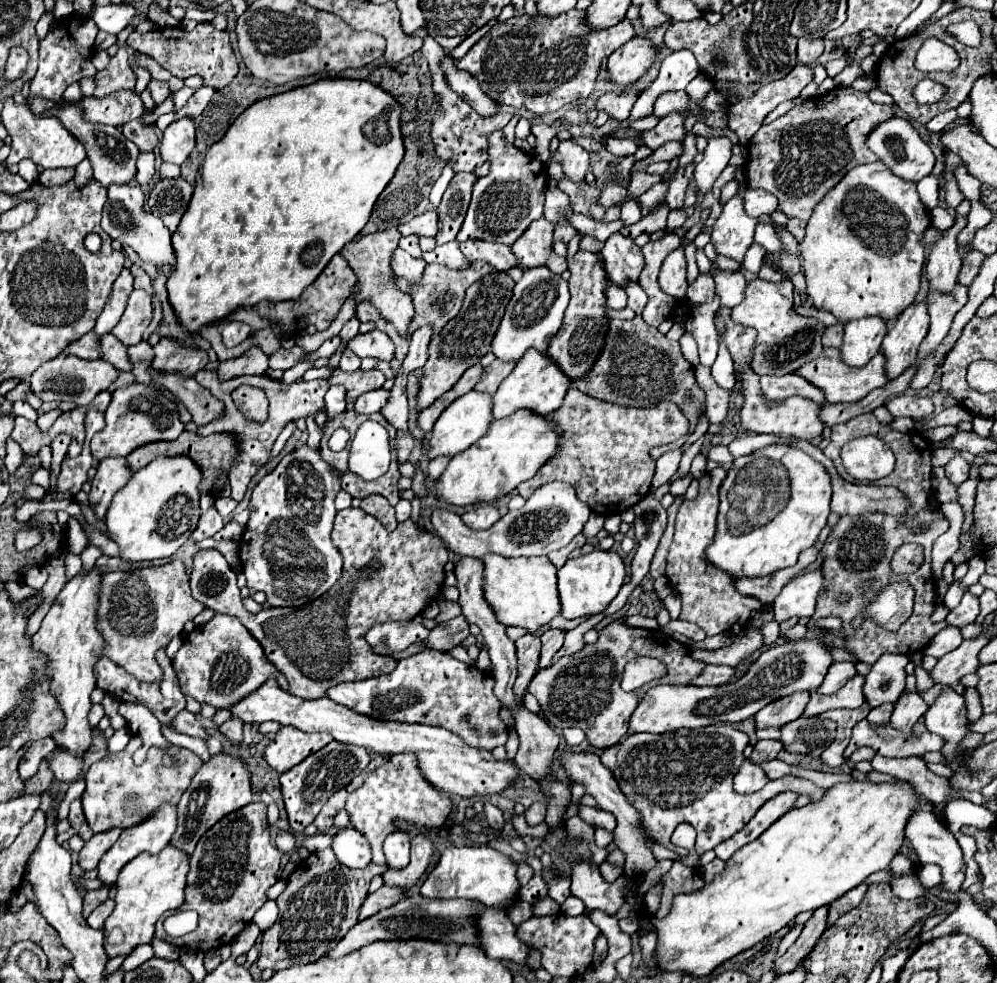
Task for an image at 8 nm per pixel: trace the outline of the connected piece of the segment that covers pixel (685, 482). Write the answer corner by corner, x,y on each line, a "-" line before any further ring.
688,473
688,475
682,477
682,479
672,481
672,485
670,485
670,493
672,493
672,495
684,495
688,489
688,485
690,485
690,481
692,481
692,473

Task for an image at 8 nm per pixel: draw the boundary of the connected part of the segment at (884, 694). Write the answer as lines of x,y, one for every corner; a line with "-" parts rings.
882,655
866,675
864,695
870,707
894,703
906,687
906,655

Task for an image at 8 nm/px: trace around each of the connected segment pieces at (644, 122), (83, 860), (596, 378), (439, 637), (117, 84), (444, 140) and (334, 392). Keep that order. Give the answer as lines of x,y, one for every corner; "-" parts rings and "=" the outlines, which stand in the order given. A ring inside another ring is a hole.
652,114
644,119
639,119
638,121
634,121
634,123
630,123
628,127
636,131
649,130
654,128
659,121
660,118
=
110,829
110,831
106,831
106,833
94,835
94,837
80,849
80,853
78,853
78,863
80,863
82,871
92,871
92,869
96,869
100,857
116,843
116,839
118,839
120,833
122,833
120,829
=
640,315
626,321
610,319
606,341
604,341
602,353
598,355
598,361
594,361
594,369
590,369
586,377
578,377
578,381
574,381
572,387
596,399
610,401
616,405
626,405
626,407
646,407
646,403
660,403
662,399
674,401
688,417
689,431
674,443
664,445
664,447
654,447
650,451
652,459
658,459
660,455
668,451
681,448
694,432
698,419
706,407
706,393
698,385
694,377
694,367
684,359
678,341
666,339
656,327
646,325
646,321
642,321
-
686,391
692,391
694,395
692,403
684,401
=
460,615
460,617
456,617
456,619
438,623
438,625
430,631
426,643
428,643
432,649
438,649
438,651
450,651
454,645
462,643
468,635
470,635
468,621
=
118,49
118,53
110,59
108,69
104,69
102,73
96,75
96,89
94,89
94,97
104,97
110,95
118,89
134,89
136,83
136,75
132,73
130,65
128,65
128,55
126,49
=
418,29
418,33
412,33
410,37
420,37
424,41
422,45
422,55
426,57
430,71
432,71
432,81
434,81
434,91
442,97
442,111
434,117
432,123
432,141
434,141
434,149
438,153
438,157
442,161
456,161
456,169
454,171
474,171
476,167
480,167
486,159
488,159
488,135
492,131
500,131
508,125
508,121
512,119
510,113
496,113
492,117
480,117
468,103
464,103
448,85
444,79
444,73
440,69
440,59
444,55
444,49
426,33
426,29
=
332,385
326,393
328,417
336,417
344,413
344,407
346,407
346,389
342,389
342,385

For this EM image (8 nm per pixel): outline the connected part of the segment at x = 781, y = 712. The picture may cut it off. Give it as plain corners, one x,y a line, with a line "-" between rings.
802,691
802,693
792,693
788,697
770,701
754,715
756,727
778,727
802,717
808,699
810,699
810,693

